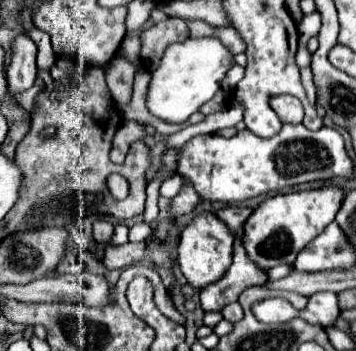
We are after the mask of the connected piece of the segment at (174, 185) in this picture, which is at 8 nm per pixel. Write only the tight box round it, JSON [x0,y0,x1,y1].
[159,172,187,200]

